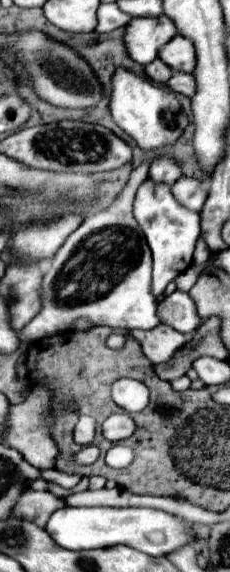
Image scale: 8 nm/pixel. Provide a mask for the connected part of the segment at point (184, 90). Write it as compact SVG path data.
M175 72L175 74L167 80L167 86L169 86L173 92L185 94L185 96L193 96L193 92L195 92L195 80L193 80L193 74Z

